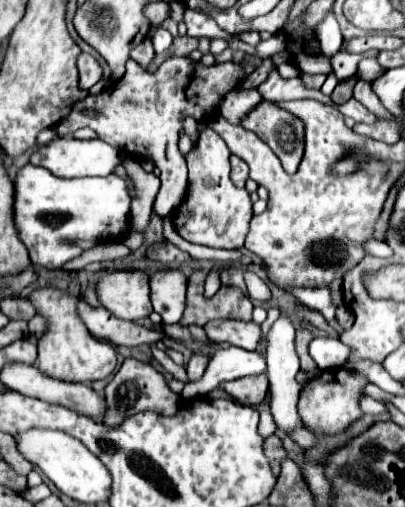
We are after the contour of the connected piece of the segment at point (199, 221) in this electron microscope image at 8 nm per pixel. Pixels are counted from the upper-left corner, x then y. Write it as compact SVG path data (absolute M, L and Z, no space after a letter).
M206 126L198 138L198 150L186 154L190 188L186 200L172 212L178 234L196 244L214 248L242 248L252 218L252 200L246 188L236 188L230 178L231 152L218 132Z

